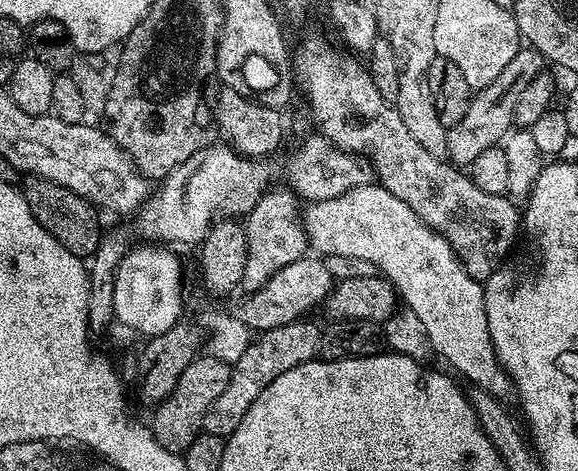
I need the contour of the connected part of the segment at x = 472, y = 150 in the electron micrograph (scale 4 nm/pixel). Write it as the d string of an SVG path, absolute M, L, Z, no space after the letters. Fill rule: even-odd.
M522 48L512 58L511 64L507 64L507 68L503 68L503 72L495 76L491 84L487 84L470 97L467 112L463 112L463 120L448 127L445 132L445 154L452 165L468 168L471 160L475 160L475 156L479 156L484 149L504 143L505 135L515 126L515 103L527 89L527 84L531 84L531 80L535 80L535 76L542 73L546 66L547 63L538 50Z

